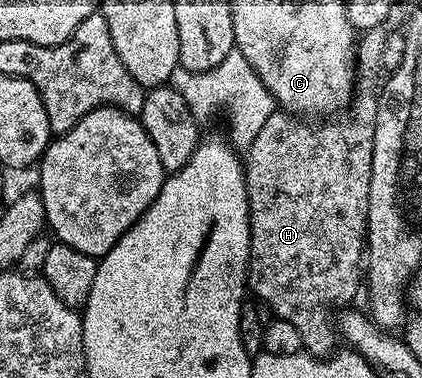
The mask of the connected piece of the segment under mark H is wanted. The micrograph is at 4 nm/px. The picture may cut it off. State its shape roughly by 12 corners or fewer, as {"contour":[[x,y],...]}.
{"contour":[[387,36],[344,119],[245,149],[247,286],[303,351],[361,291]]}

